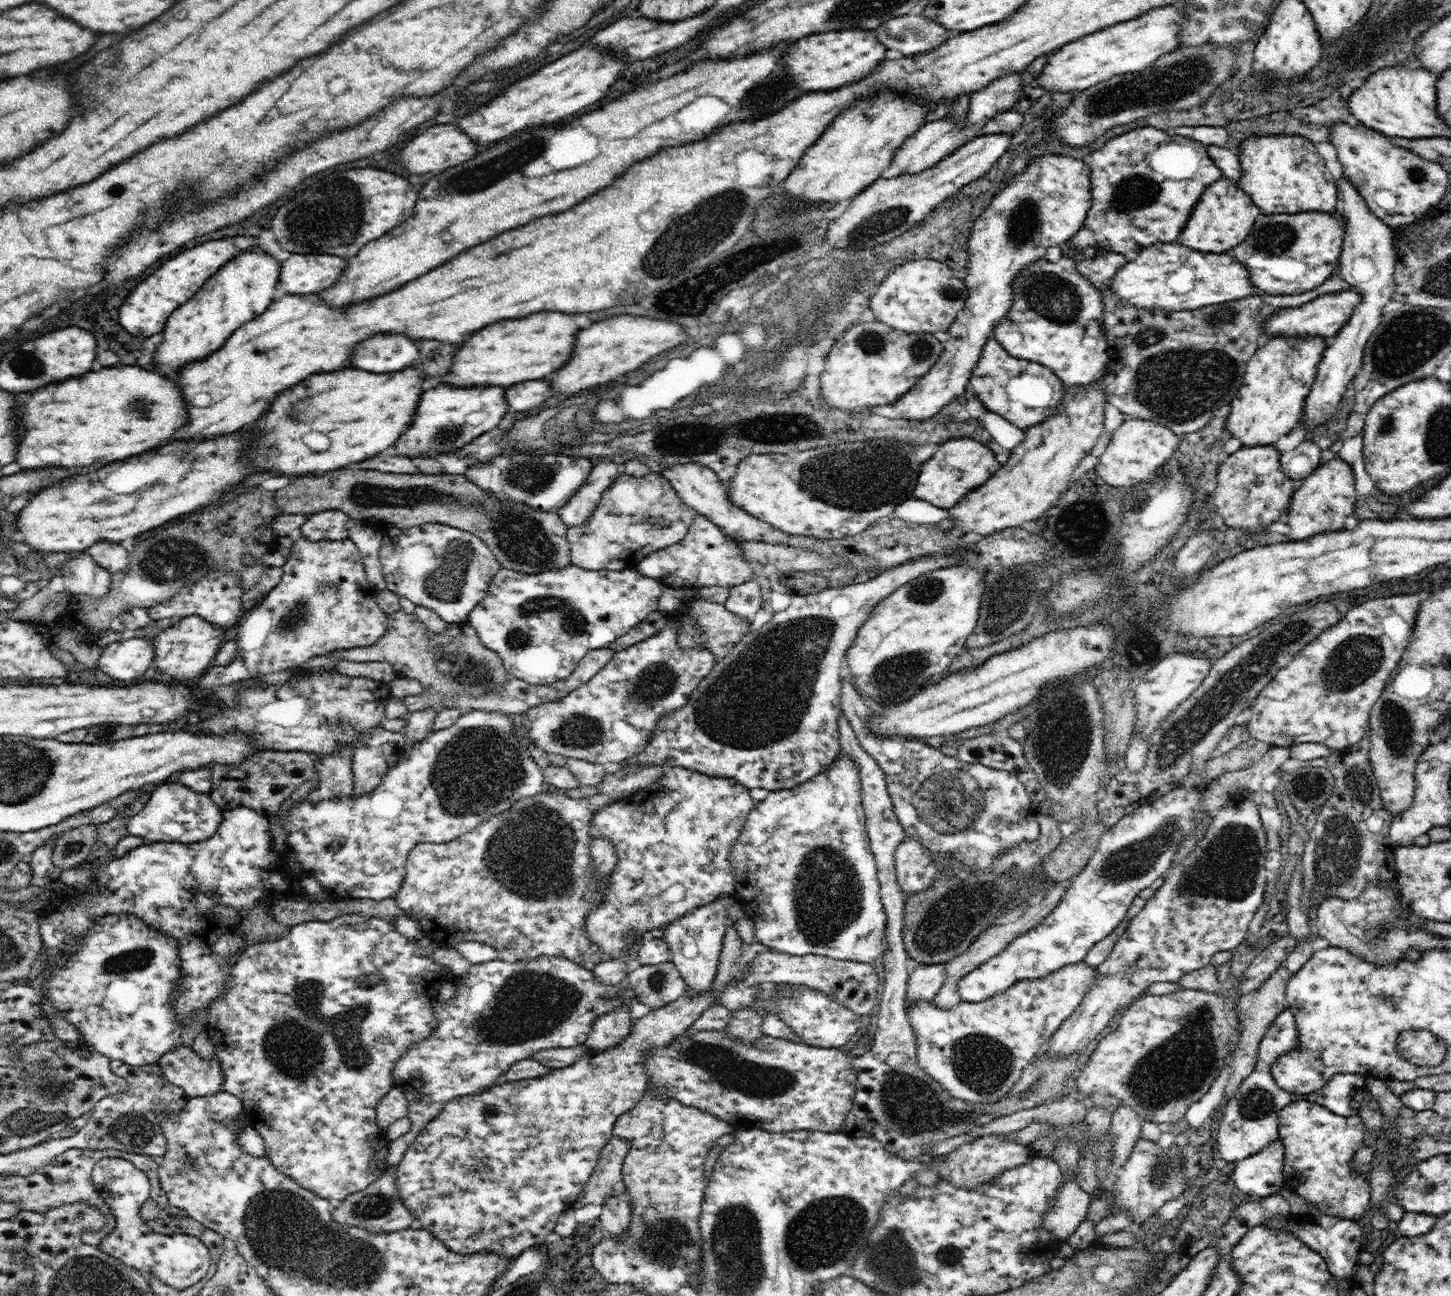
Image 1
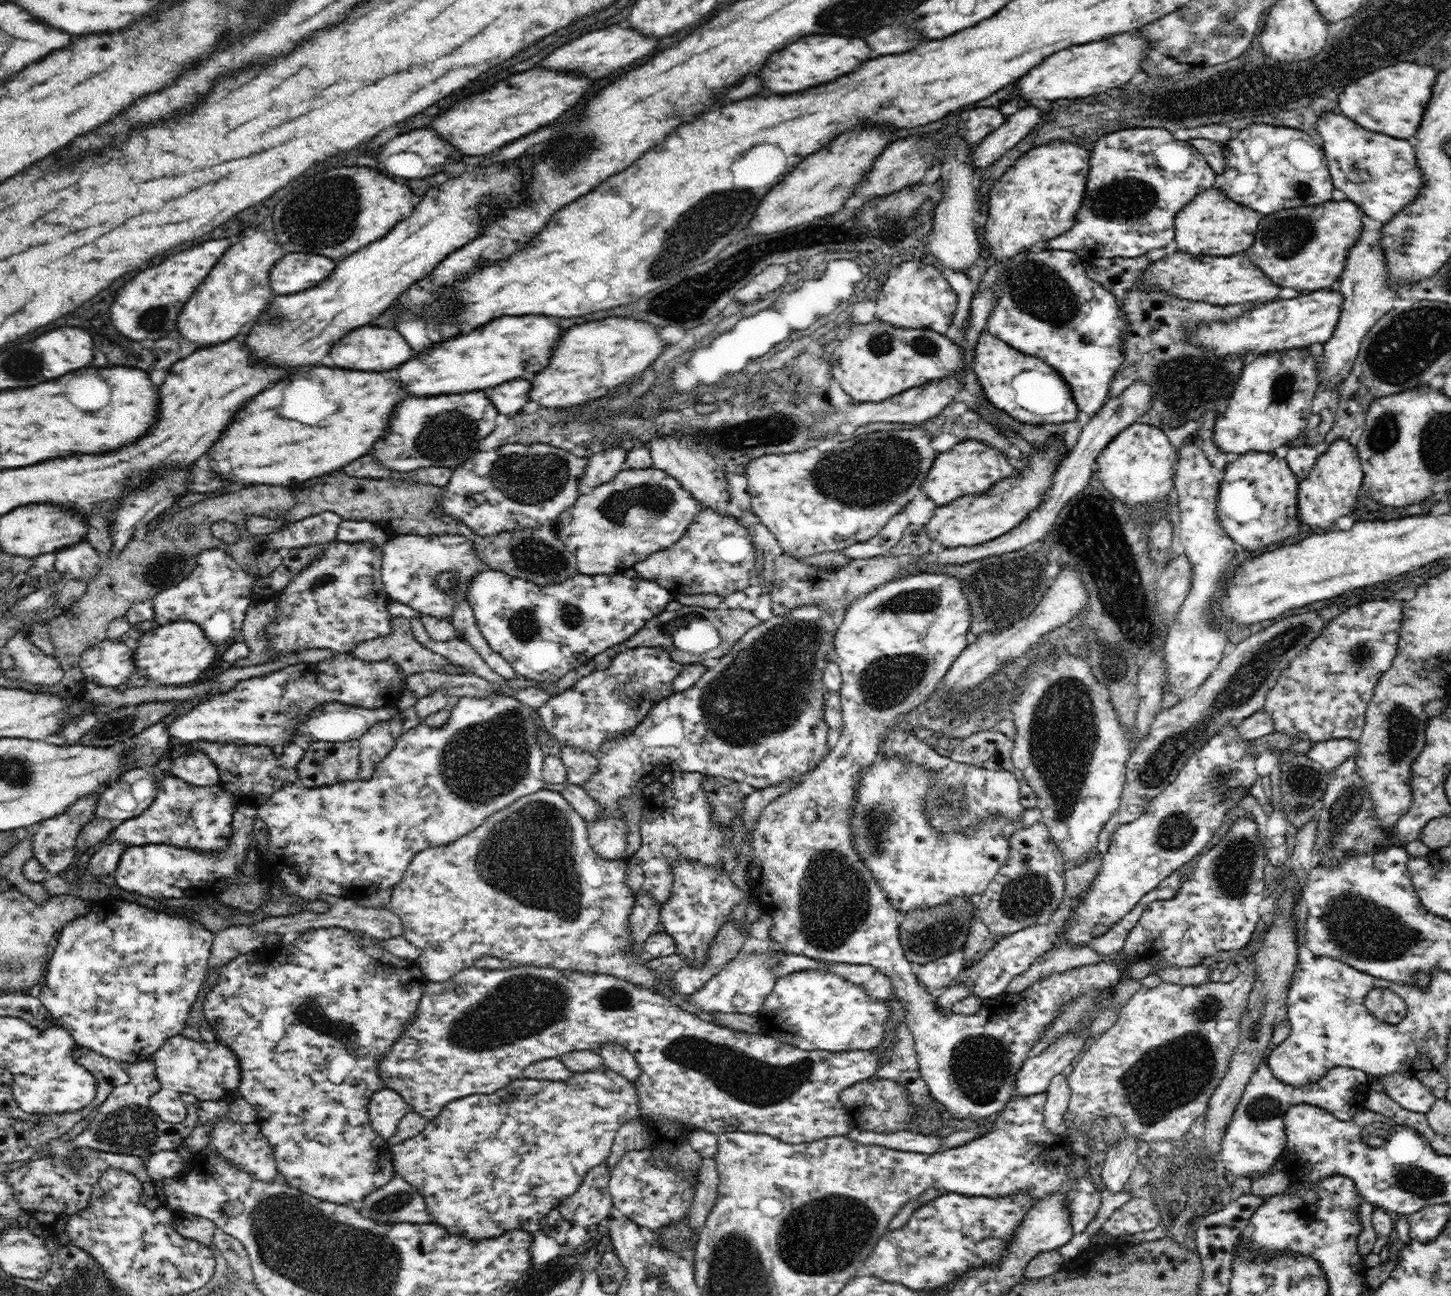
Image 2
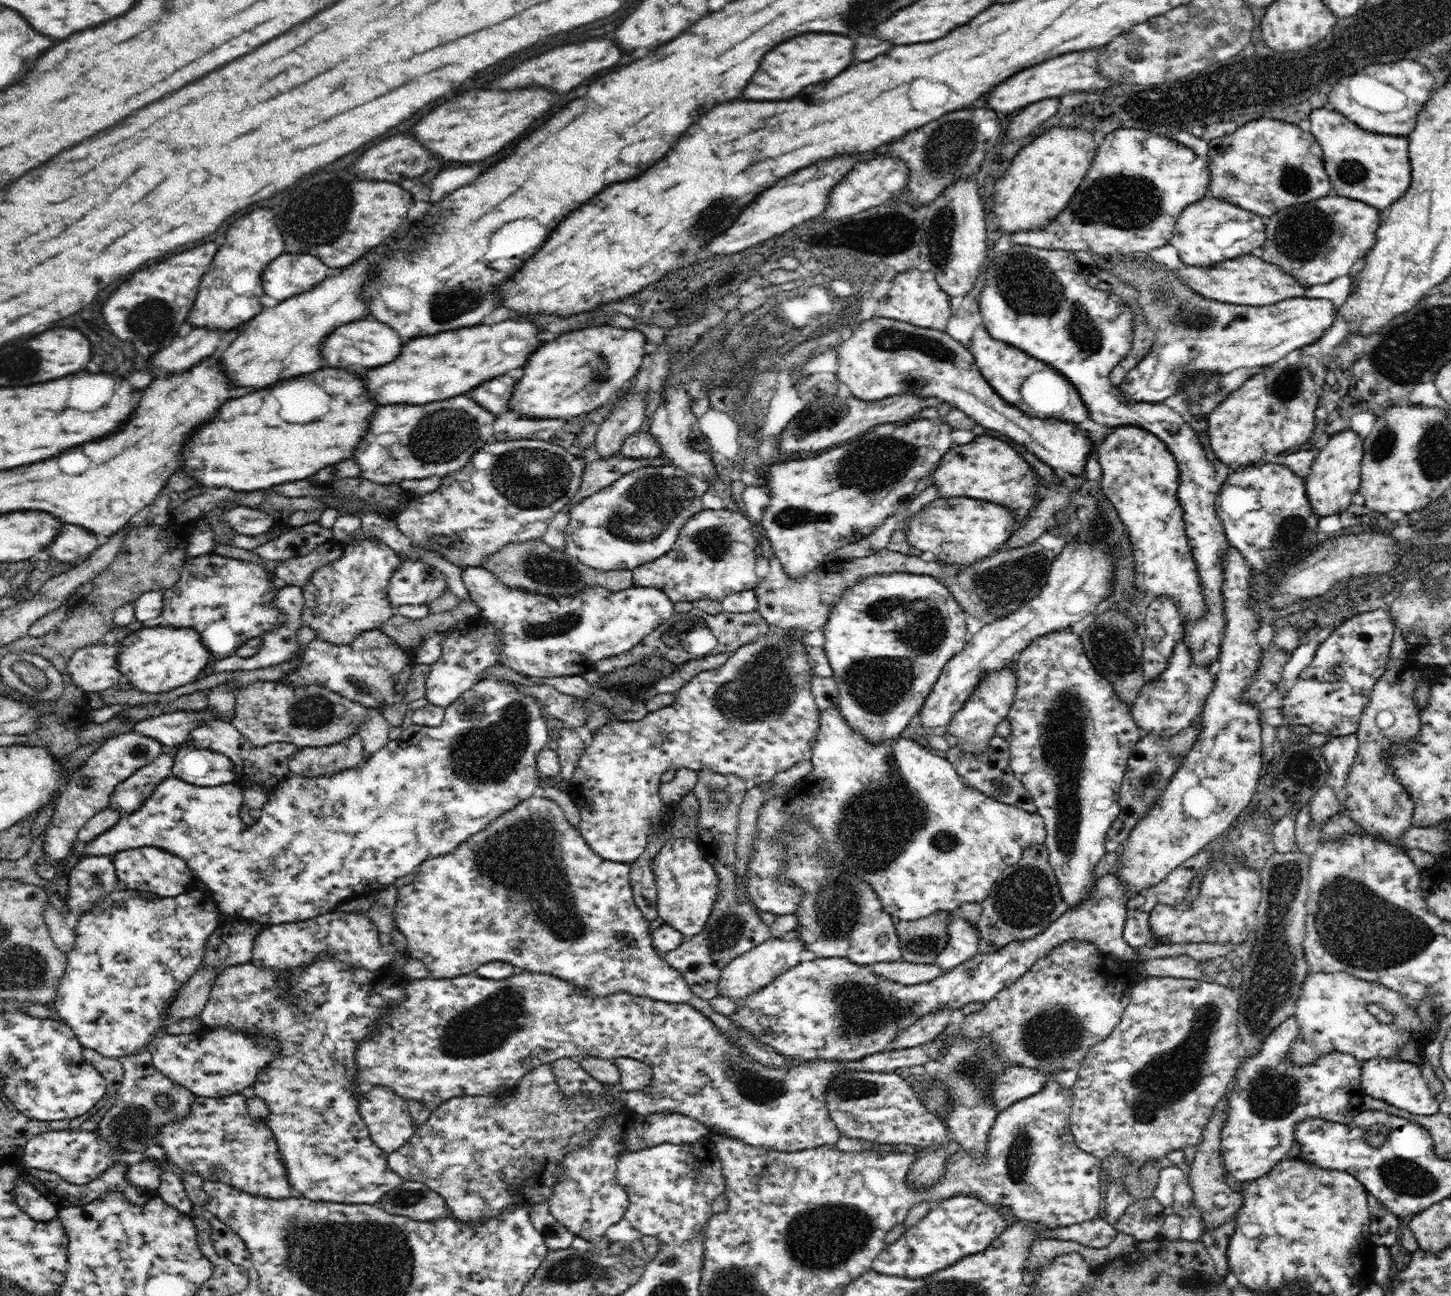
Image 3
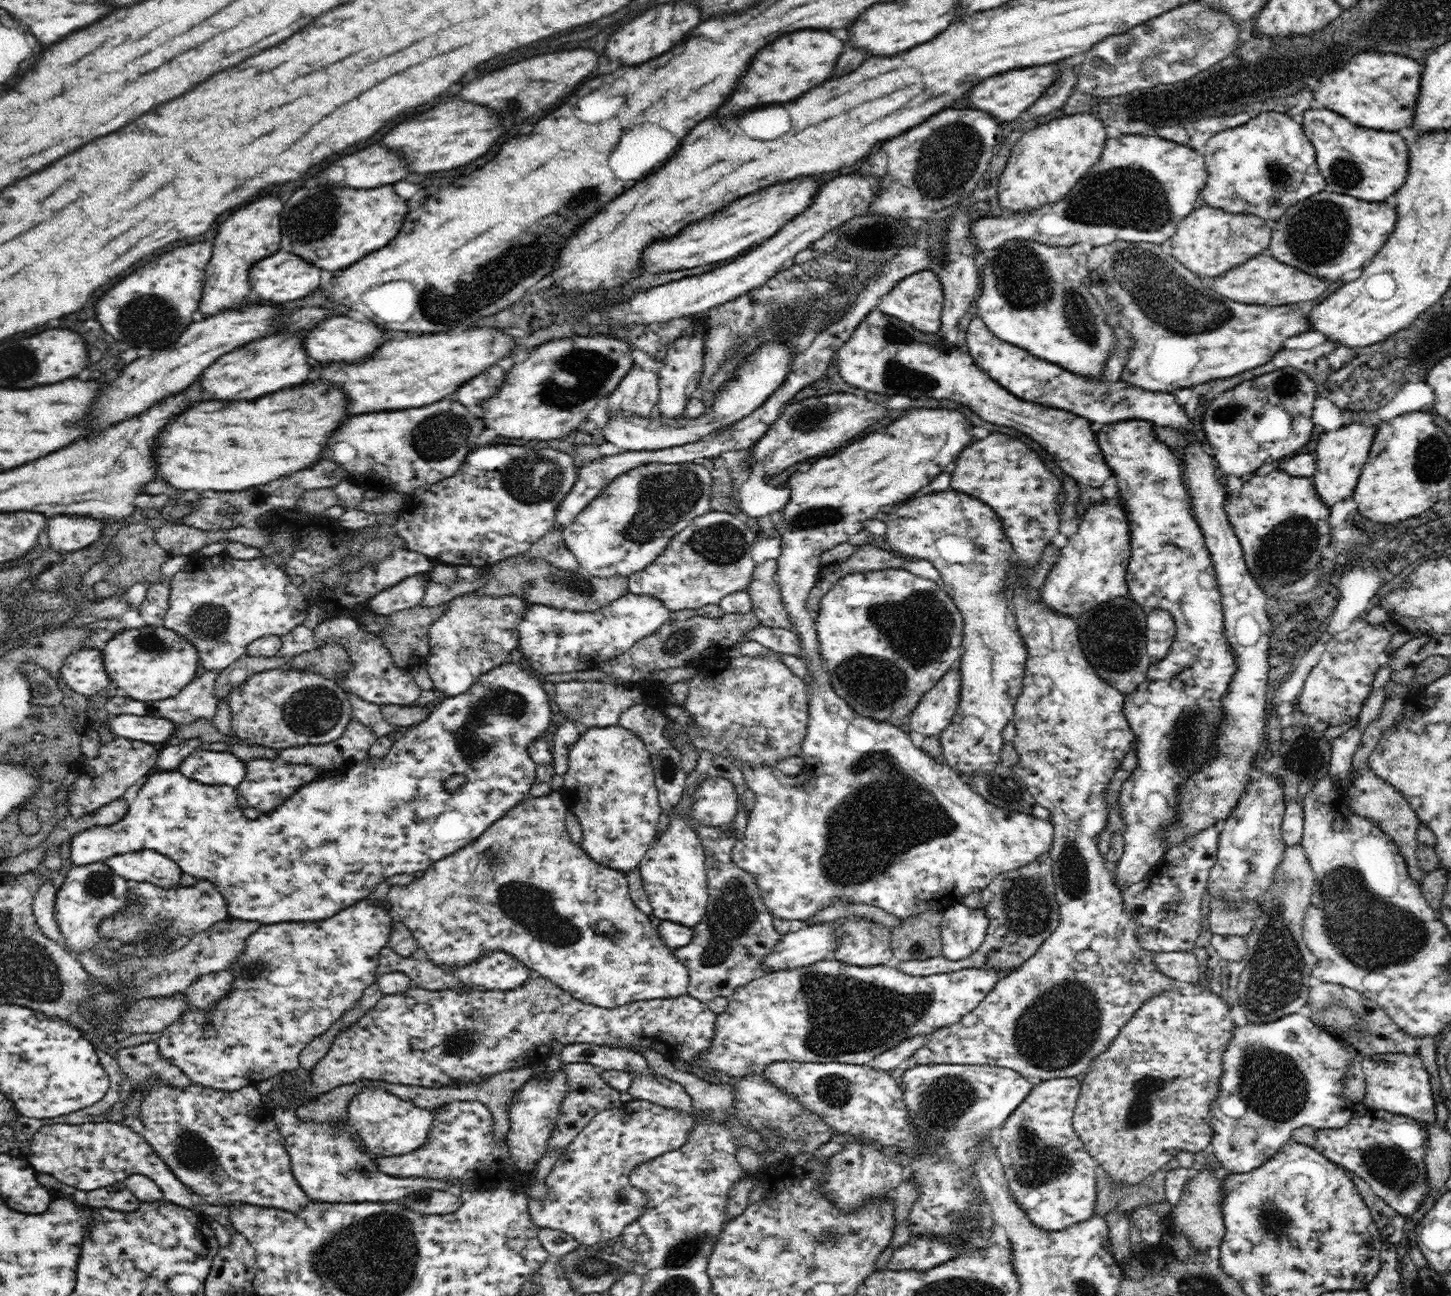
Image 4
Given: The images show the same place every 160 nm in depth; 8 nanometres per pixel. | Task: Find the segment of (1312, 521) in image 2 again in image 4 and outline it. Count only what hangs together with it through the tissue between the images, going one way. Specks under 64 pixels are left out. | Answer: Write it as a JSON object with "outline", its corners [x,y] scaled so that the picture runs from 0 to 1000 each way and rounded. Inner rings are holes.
{"outline":[[[930,326],[919,333],[912,333],[909,336],[906,349],[907,357],[904,368],[908,383],[916,392],[919,387],[932,381],[947,341],[948,332],[948,329]]]}

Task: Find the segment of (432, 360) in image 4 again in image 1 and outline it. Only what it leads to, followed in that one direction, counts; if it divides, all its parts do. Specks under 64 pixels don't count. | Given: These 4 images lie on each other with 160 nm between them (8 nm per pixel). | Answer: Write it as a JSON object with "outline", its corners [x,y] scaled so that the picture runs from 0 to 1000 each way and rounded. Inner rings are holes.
{"outline":[[[371,241],[358,247],[346,247],[342,250],[338,250],[334,255],[328,256],[324,262],[320,262],[320,265],[313,273],[310,287],[303,293],[312,298],[324,299],[324,298],[351,298],[361,293],[375,292],[391,279],[391,275],[394,273],[394,269],[396,269],[397,256],[398,256],[398,252],[396,245],[393,242],[386,242],[386,241]]]}

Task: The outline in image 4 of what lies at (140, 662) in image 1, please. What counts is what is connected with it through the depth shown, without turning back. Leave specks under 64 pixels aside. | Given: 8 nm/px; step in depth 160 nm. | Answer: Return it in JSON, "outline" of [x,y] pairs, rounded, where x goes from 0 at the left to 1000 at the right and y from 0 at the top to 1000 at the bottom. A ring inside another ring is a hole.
{"outline":[[[53,500],[42,514],[45,527],[51,534],[60,538],[70,534],[76,526],[71,506],[68,500]]]}

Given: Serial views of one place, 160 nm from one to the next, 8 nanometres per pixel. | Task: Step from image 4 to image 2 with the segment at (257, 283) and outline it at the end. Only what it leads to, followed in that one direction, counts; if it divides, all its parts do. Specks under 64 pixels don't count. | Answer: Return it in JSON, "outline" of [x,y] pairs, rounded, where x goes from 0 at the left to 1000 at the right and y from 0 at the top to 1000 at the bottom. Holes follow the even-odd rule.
{"outline":[[[208,194],[197,196],[186,210],[186,221],[190,227],[208,225],[216,222],[230,210],[230,202],[223,198],[210,198]]]}

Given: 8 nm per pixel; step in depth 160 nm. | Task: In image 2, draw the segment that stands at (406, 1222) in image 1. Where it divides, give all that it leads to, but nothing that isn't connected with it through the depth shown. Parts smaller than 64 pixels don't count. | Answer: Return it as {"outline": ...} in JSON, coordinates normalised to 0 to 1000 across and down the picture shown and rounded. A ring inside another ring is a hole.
{"outline":[[[274,904],[265,915],[251,923],[246,932],[261,944],[298,944],[292,924]]]}

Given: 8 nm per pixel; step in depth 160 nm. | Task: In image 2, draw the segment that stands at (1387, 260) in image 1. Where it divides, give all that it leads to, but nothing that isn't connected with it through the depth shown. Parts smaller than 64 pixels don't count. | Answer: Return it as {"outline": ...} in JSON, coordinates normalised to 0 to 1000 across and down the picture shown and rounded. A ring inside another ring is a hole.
{"outline":[[[939,174],[937,184],[929,193],[928,205],[923,213],[926,235],[918,259],[909,269],[910,275],[914,277],[914,297],[921,298],[933,282],[939,262],[943,253],[960,237],[962,225],[957,219],[957,206],[952,192],[952,177],[943,177]]]}

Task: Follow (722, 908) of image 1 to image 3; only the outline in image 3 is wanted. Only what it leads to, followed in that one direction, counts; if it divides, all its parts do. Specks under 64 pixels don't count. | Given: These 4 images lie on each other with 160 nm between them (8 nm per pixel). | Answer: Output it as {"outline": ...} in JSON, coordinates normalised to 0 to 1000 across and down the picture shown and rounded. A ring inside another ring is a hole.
{"outline":[[[462,646],[450,662],[450,675],[453,685],[453,704],[457,708],[458,713],[463,715],[471,724],[480,721],[485,716],[496,688],[494,673],[486,664],[481,651],[473,647]]]}

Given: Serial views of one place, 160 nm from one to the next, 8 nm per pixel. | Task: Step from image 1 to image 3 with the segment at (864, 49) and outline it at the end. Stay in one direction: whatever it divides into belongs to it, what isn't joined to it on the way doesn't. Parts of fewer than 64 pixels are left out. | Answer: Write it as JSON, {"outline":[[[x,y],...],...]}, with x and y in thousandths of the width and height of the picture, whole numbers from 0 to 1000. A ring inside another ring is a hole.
{"outline":[[[558,25],[555,28],[549,28],[540,34],[536,34],[532,40],[527,43],[522,56],[518,59],[517,65],[513,69],[513,76],[514,77],[543,77],[557,65],[572,62],[579,56],[582,56],[587,48],[587,40],[589,40],[589,32],[584,28],[562,26],[562,25]]]}

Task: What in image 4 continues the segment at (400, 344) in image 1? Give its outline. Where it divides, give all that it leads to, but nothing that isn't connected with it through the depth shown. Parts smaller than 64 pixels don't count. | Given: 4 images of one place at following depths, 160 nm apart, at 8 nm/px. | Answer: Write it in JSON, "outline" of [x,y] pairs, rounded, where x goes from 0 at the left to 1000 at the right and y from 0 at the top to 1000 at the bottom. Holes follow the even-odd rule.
{"outline":[[[227,244],[210,259],[210,269],[211,269],[214,281],[215,278],[218,279],[248,279],[256,275],[256,272],[259,272],[259,269],[262,267],[262,262],[263,262],[263,256],[258,248],[251,250],[251,248],[244,248],[238,244]]]}

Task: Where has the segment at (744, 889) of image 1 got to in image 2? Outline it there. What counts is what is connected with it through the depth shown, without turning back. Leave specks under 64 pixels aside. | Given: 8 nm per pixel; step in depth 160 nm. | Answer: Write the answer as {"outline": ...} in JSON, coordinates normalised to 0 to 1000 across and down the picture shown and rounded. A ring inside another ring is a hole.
{"outline":[[[651,439],[646,441],[640,441],[635,441],[634,443],[629,443],[629,444],[615,447],[611,451],[604,453],[601,457],[596,458],[588,465],[578,475],[578,485],[576,487],[576,494],[575,494],[575,500],[578,506],[578,514],[580,517],[580,530],[578,532],[580,537],[580,552],[581,554],[581,563],[576,575],[571,579],[569,585],[567,586],[561,594],[557,596],[553,602],[550,603],[546,609],[540,613],[538,613],[535,617],[532,617],[521,634],[520,640],[518,640],[518,664],[516,668],[516,684],[517,695],[522,698],[527,704],[532,707],[533,714],[531,717],[531,724],[535,728],[538,735],[542,736],[554,736],[558,739],[561,739],[569,743],[583,743],[583,744],[598,744],[601,745],[605,749],[611,752],[612,755],[615,758],[617,769],[620,772],[623,776],[624,782],[624,789],[628,795],[631,802],[631,812],[632,813],[633,823],[634,829],[639,835],[640,838],[640,844],[655,858],[657,863],[660,864],[670,863],[671,866],[678,864],[684,860],[690,858],[695,850],[700,845],[700,831],[706,819],[711,815],[711,811],[715,806],[716,801],[719,799],[720,794],[722,792],[724,789],[726,789],[731,782],[731,778],[733,774],[740,773],[743,769],[750,767],[753,762],[758,764],[761,762],[768,762],[773,754],[774,753],[773,748],[769,745],[759,742],[756,744],[747,745],[739,748],[736,748],[733,751],[725,751],[720,755],[716,755],[710,760],[706,765],[703,767],[696,768],[692,765],[688,769],[677,771],[675,779],[672,782],[655,782],[652,783],[646,775],[645,775],[645,769],[640,766],[637,761],[634,759],[631,752],[629,751],[629,745],[627,742],[624,739],[623,732],[620,725],[620,712],[618,711],[618,701],[615,699],[613,693],[610,691],[608,684],[602,677],[602,675],[599,672],[599,670],[594,665],[593,660],[590,657],[589,649],[587,647],[587,641],[586,639],[586,632],[588,627],[588,620],[590,617],[590,610],[593,608],[594,603],[593,596],[598,593],[601,589],[605,586],[606,583],[609,579],[609,569],[612,566],[612,563],[618,559],[619,552],[620,551],[626,551],[633,543],[640,540],[644,534],[646,534],[646,529],[659,510],[659,508],[666,500],[666,489],[669,487],[670,480],[670,471],[667,462],[663,453],[663,448],[652,443]]]}

